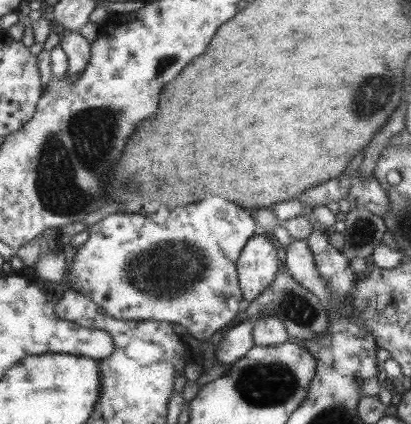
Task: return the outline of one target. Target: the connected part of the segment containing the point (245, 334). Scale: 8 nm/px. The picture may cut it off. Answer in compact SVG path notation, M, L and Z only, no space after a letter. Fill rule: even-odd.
M245 320L224 333L214 351L215 364L229 365L242 358L254 345L252 332L253 324Z

